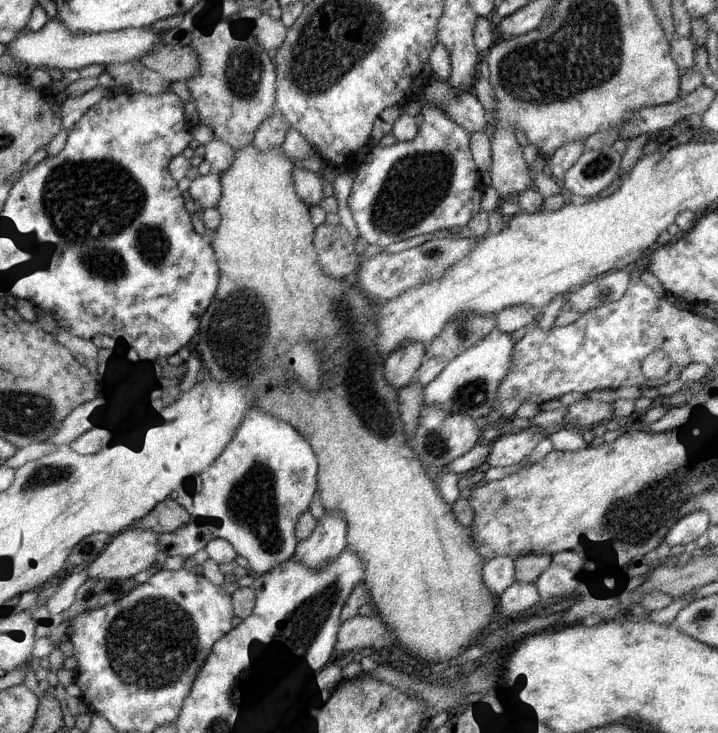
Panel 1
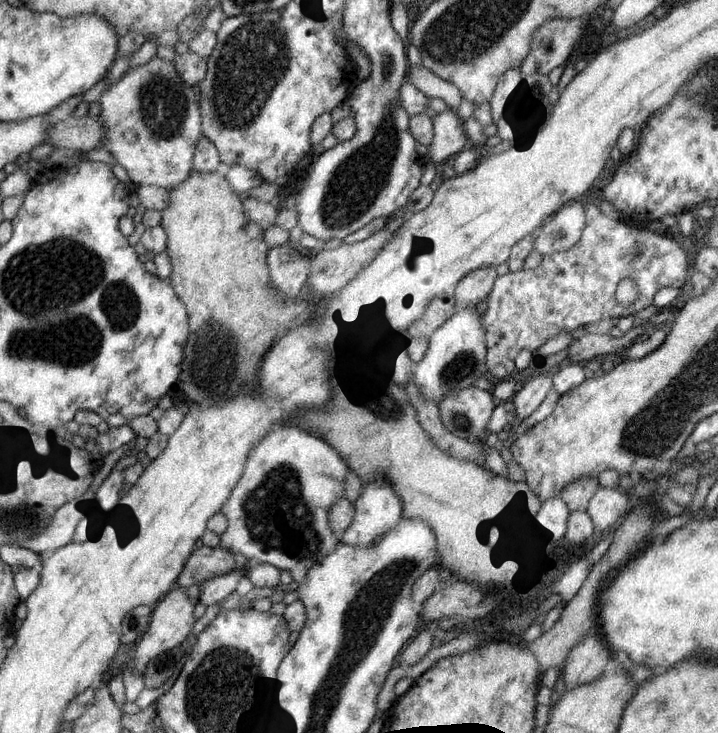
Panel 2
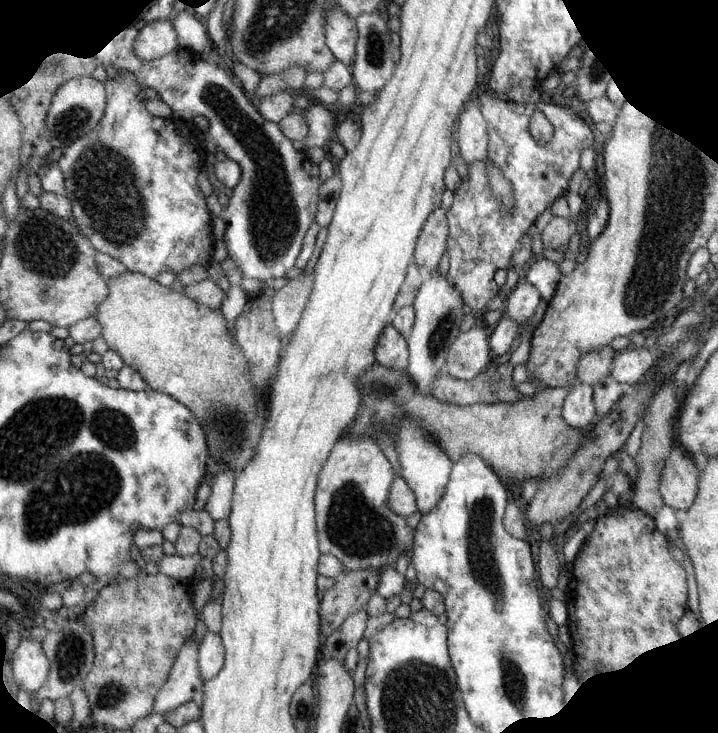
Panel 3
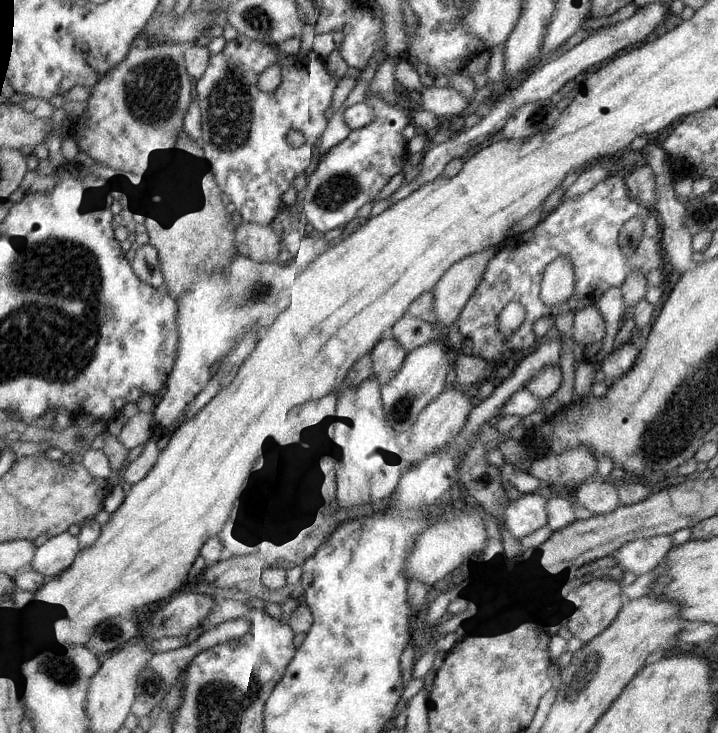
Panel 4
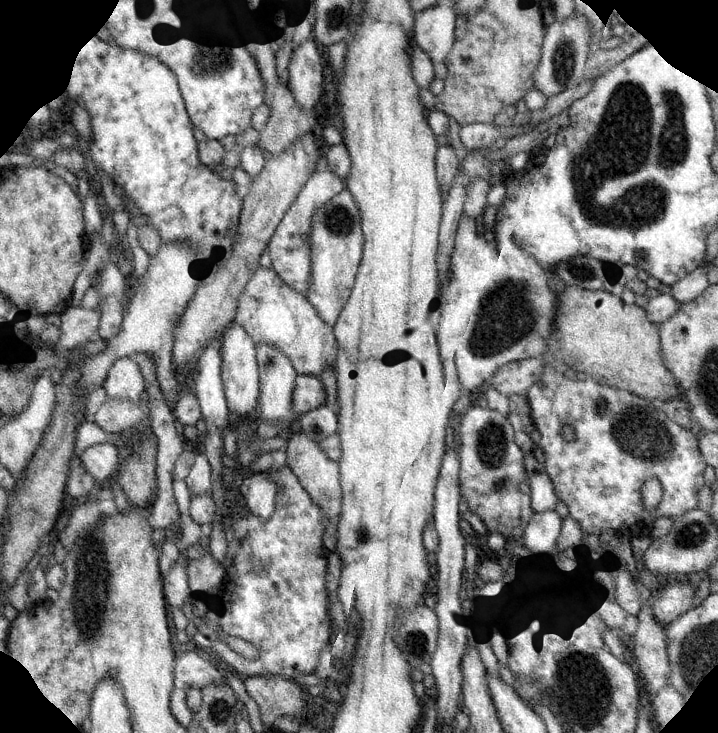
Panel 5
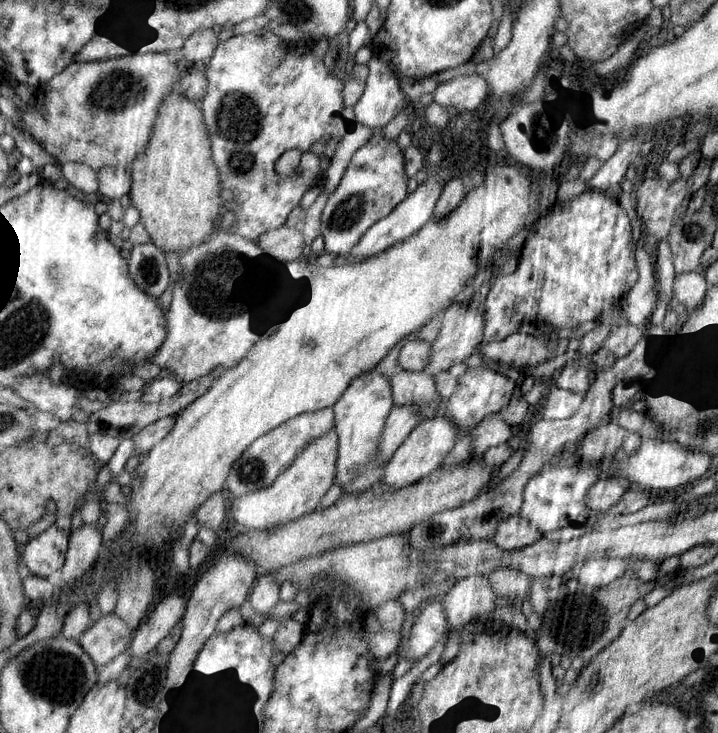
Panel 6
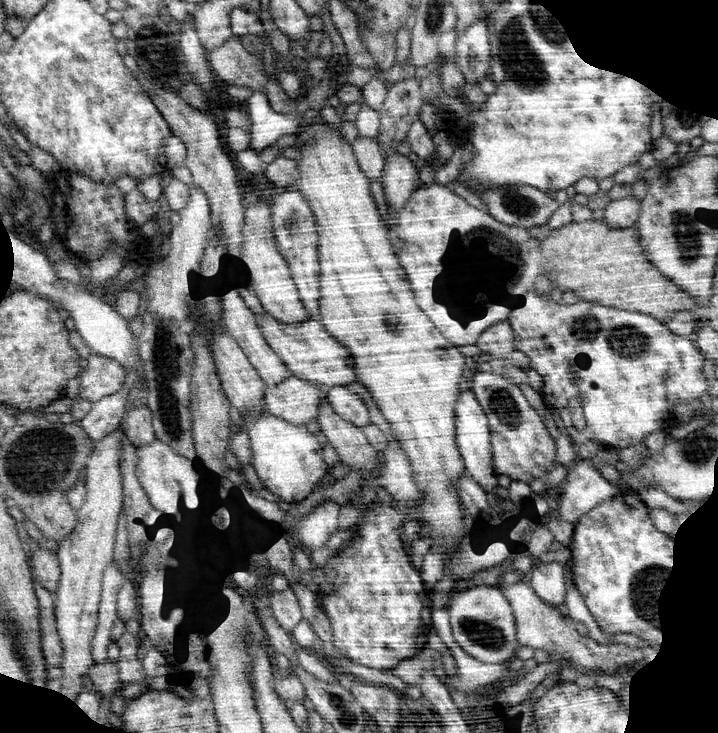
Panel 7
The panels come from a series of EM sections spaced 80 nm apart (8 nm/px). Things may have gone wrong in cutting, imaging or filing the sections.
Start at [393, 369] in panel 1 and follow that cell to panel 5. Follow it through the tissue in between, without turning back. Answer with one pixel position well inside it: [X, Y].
[310, 393]

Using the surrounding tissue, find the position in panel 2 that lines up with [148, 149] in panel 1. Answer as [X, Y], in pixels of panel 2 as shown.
[97, 218]

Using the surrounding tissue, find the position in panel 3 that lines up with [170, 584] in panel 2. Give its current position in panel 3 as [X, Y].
[318, 646]

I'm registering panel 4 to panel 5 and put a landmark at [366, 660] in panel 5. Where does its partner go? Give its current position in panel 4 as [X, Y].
[590, 142]

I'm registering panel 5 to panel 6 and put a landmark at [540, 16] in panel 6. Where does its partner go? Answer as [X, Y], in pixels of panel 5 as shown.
[490, 717]

